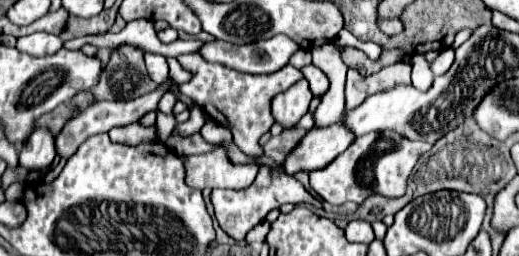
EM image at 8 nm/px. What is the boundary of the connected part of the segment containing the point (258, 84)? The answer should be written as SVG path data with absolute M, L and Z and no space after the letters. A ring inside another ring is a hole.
M189 53L189 55L179 55L177 61L181 63L183 69L191 71L193 77L189 83L179 85L179 91L187 97L191 97L213 121L217 121L219 125L227 127L233 133L233 143L249 157L261 157L263 155L263 147L259 145L259 139L263 133L267 133L273 125L273 115L269 109L269 101L289 89L293 83L297 83L299 79L303 79L301 71L295 69L293 65L285 65L285 69L279 69L277 73L269 73L269 75L247 75L247 73L239 73L233 71L225 65L219 63L207 63L205 59L201 59L199 53Z

